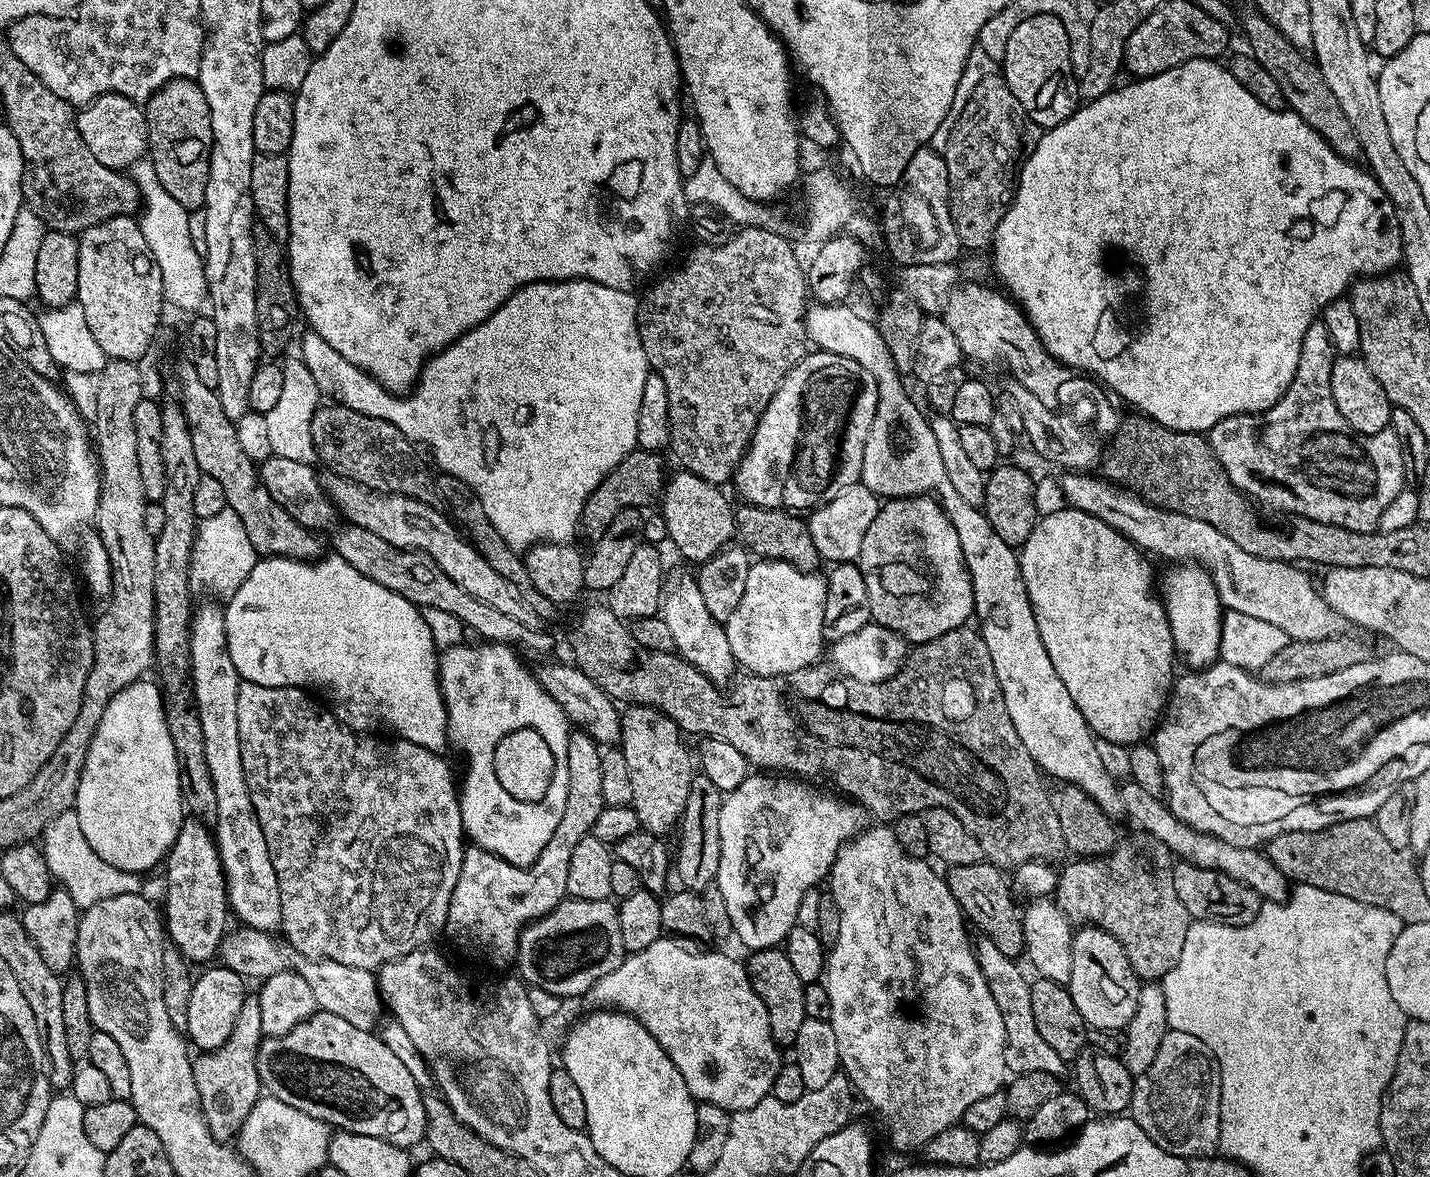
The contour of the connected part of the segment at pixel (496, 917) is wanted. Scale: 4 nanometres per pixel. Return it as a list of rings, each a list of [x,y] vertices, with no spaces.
[[[576,730],[568,738],[568,766],[570,782],[566,794],[565,813],[551,835],[545,849],[536,860],[524,867],[512,865],[477,846],[464,849],[464,861],[456,875],[456,885],[448,907],[447,935],[452,935],[468,948],[480,947],[488,964],[495,966],[499,960],[511,965],[516,959],[518,930],[530,920],[545,916],[568,896],[567,871],[574,846],[590,835],[598,814],[606,807],[602,798],[601,745],[590,734]]]

